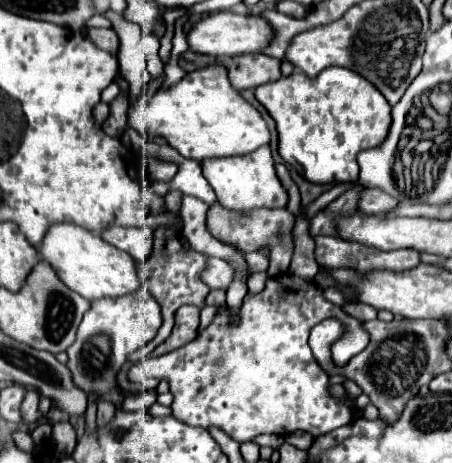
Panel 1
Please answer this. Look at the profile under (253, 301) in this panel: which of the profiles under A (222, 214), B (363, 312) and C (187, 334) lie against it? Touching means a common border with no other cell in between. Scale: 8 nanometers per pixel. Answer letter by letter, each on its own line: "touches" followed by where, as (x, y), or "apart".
A: touches (277, 275)
B: touches (351, 315)
C: touches (181, 346)

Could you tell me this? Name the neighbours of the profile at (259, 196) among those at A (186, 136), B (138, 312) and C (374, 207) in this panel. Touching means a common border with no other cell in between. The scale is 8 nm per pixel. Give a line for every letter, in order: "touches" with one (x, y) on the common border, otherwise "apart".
A: touches (234, 155)
B: apart
C: apart

